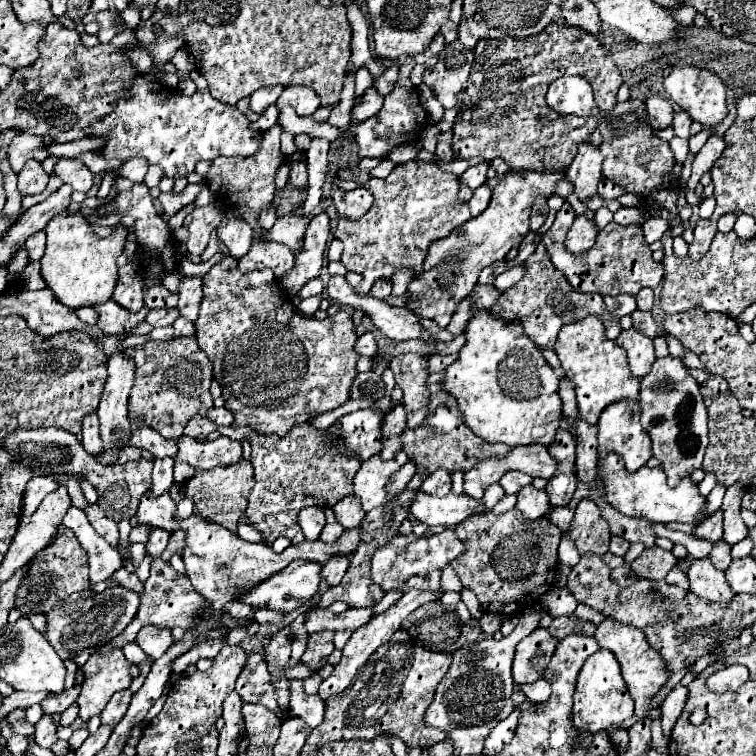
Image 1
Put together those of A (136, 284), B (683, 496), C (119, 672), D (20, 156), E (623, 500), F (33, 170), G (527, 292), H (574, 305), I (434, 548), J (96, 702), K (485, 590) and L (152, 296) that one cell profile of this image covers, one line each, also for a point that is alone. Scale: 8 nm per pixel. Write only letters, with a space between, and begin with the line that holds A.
A
B E
C J
D
F
G H
I
K
L

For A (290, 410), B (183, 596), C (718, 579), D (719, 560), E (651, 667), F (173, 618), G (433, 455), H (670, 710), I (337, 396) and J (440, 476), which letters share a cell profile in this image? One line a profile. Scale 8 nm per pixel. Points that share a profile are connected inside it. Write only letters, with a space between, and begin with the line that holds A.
A I
B F
C
D
E
G
H
J

